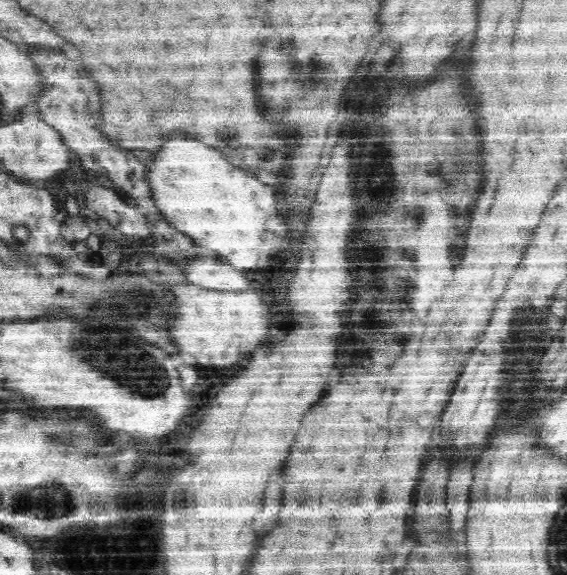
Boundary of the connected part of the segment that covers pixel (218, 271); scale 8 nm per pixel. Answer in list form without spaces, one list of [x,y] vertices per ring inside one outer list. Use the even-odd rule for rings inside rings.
[[[194,260],[188,268],[184,268],[188,280],[192,284],[200,284],[204,288],[214,290],[248,290],[250,280],[240,272],[234,270],[226,260]]]

